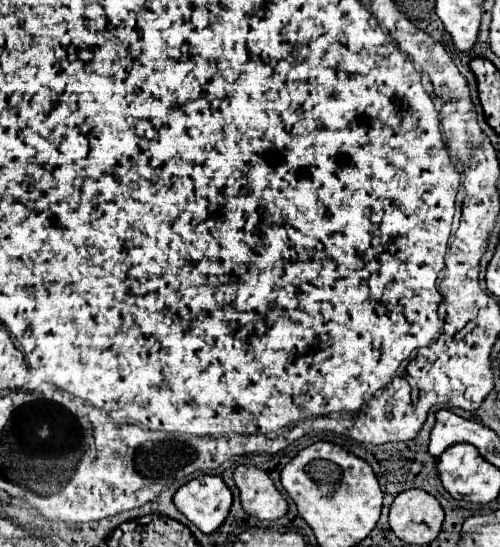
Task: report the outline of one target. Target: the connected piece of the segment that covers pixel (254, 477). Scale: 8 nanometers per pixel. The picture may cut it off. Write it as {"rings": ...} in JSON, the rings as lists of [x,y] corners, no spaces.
{"rings":[[[242,464],[234,470],[234,482],[240,490],[242,508],[260,520],[278,520],[288,512],[284,496],[276,490],[270,476],[256,468]]]}

